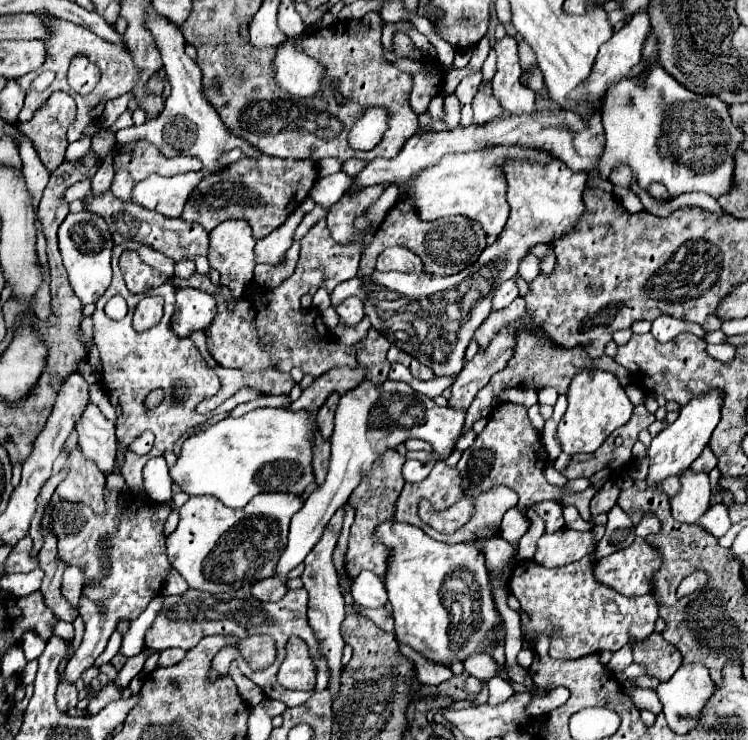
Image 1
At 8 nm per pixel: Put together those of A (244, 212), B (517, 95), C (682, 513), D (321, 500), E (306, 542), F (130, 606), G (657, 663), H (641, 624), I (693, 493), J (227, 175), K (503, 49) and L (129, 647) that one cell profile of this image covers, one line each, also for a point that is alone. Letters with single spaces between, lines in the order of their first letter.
A J
B K
C I
D E
F
G
H
L

